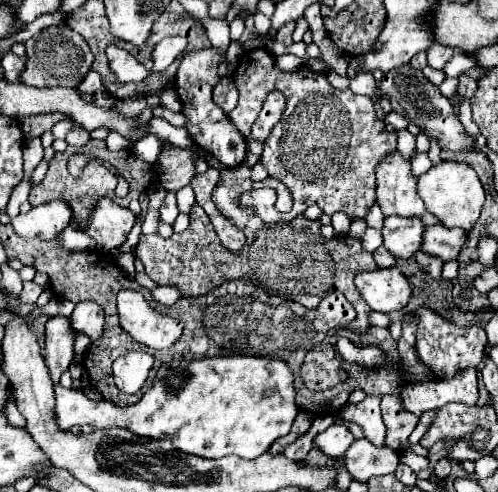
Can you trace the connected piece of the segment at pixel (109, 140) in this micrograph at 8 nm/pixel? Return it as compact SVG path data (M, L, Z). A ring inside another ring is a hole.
M113 130L109 131L105 141L107 148L110 151L119 151L129 148L129 141L127 139L124 139L123 136Z

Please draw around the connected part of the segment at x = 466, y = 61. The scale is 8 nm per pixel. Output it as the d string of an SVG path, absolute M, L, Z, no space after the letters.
M457 50L455 56L447 62L447 66L445 66L445 74L447 74L447 76L459 76L461 72L465 72L465 70L469 70L469 68L473 68L473 66L477 66L475 56Z

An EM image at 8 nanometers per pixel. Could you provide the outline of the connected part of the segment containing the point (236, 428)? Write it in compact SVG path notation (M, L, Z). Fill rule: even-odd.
M217 356L217 358L199 358L199 360L171 360L157 370L153 378L153 386L143 398L131 406L117 406L109 400L89 400L83 392L73 388L55 386L55 414L57 424L63 430L71 426L89 424L93 428L127 428L129 432L145 438L175 438L177 448L185 454L217 460L223 456L239 456L245 460L253 460L269 450L269 446L291 432L291 426L297 416L295 390L293 390L293 374L281 360L259 358L259 356Z

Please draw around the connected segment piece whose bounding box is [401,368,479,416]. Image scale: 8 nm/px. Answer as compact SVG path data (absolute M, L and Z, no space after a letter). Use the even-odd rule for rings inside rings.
M461 370L449 380L429 380L429 382L409 382L401 390L401 398L407 410L421 416L427 410L441 408L449 402L477 404L477 370Z

